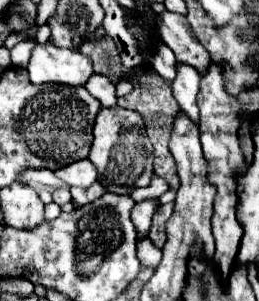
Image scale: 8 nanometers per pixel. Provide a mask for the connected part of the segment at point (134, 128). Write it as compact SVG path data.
M123 107L101 109L93 127L93 145L89 159L99 171L99 181L111 193L129 193L133 187L147 187L153 177L153 145L143 127L143 117L137 111Z

